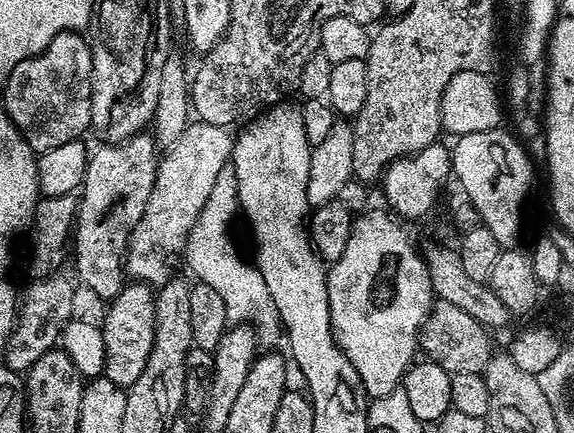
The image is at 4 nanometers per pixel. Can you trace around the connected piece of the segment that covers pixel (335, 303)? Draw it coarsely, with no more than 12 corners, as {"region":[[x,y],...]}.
{"region":[[387,208],[328,269],[330,323],[369,398],[401,388],[432,312]]}

